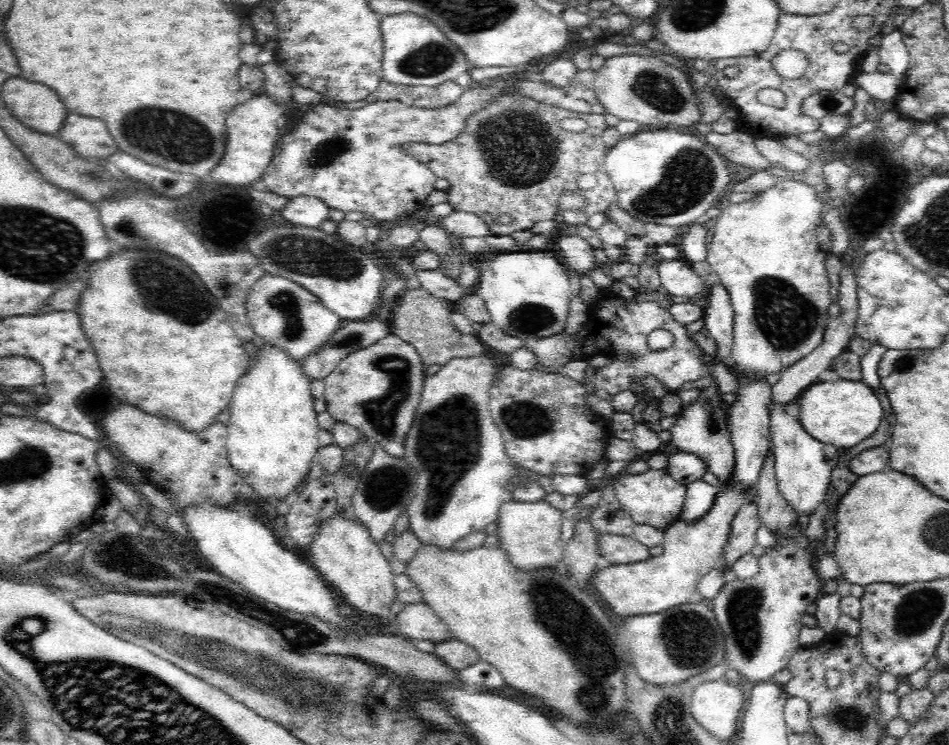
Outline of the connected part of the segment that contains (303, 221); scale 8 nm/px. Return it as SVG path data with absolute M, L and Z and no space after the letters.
M295 196L288 199L280 211L282 217L302 227L317 228L328 220L328 205L315 196Z

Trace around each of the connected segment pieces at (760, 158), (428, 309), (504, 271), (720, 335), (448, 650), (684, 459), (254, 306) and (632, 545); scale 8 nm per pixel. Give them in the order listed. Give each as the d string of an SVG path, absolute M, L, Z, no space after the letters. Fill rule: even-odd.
M734 131L732 134L711 132L702 138L724 158L730 159L737 165L748 166L756 170L767 170L773 166L763 154L760 154L754 143L754 137L747 132Z
M419 287L408 289L401 300L401 305L395 310L395 316L390 323L390 330L402 340L410 343L422 357L425 367L432 364L446 364L456 357L472 357L484 355L484 344L472 332L462 335L454 327L450 314L451 305L446 300L438 298L428 289Z
M522 249L520 251L499 252L494 260L478 266L479 279L474 286L474 292L486 305L491 323L509 336L522 338L525 342L530 338L548 338L565 330L569 315L572 288L566 275L566 266L546 250L535 251Z
M720 283L707 289L708 303L705 309L705 328L717 344L715 359L724 361L731 356L734 338L734 309L729 292Z
M454 638L435 644L433 653L451 670L460 672L480 661L474 647Z
M680 450L669 456L666 466L666 473L684 485L702 479L706 471L706 463L700 455Z
M268 273L252 285L252 292L246 300L246 312L261 343L284 349L298 362L316 352L345 323L304 286Z
M597 534L600 555L612 564L636 563L651 558L650 547L629 536Z

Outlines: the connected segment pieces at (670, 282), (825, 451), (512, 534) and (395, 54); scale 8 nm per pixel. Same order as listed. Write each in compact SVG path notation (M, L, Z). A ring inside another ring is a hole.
M682 256L670 261L659 259L657 269L661 286L672 296L692 298L706 290L700 276Z
M770 402L771 446L774 451L775 475L786 502L799 516L812 516L820 504L827 502L826 492L831 485L831 472L838 464L841 449L812 438L798 418L784 411L788 404Z
M544 499L525 503L508 501L500 506L497 535L500 548L504 548L509 560L521 570L538 570L538 568L559 568L565 556L565 542L561 539L562 512L552 507Z
M402 12L382 18L380 22L384 41L383 80L391 84L439 86L456 81L462 72L470 70L466 56L431 21L414 12Z

